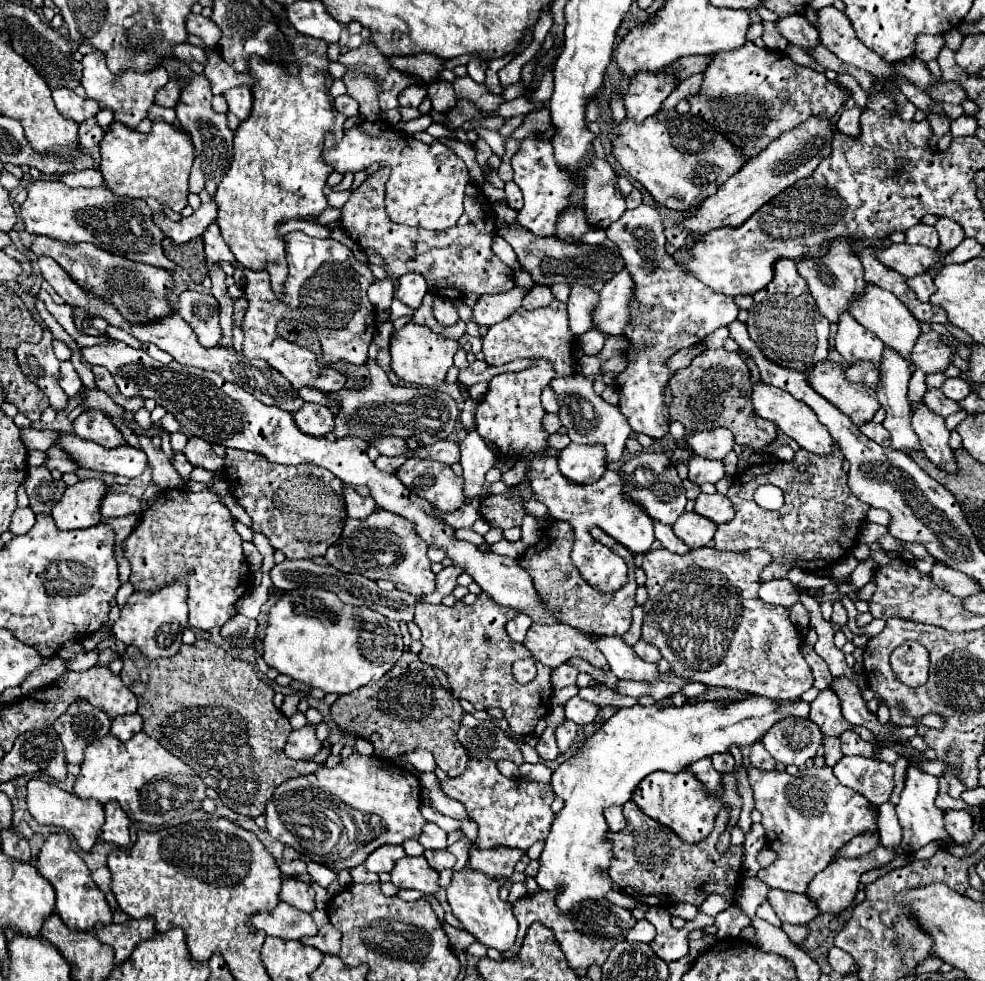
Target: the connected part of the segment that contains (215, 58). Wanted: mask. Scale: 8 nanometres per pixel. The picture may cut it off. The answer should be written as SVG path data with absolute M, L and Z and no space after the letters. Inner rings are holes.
M204 48L206 50L206 64L204 64L204 76L208 78L212 92L214 94L224 94L226 90L234 88L234 86L252 86L254 80L248 74L242 72L234 72L234 68L230 68L230 64L226 64L216 50Z

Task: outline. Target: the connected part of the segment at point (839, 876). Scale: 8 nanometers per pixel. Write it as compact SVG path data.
M878 844L872 852L868 852L866 856L858 856L858 858L834 858L826 870L822 870L820 874L816 874L816 878L810 882L810 888L808 888L808 896L818 904L820 912L822 914L840 914L844 912L846 908L852 906L854 898L856 898L856 892L858 892L858 884L860 884L860 876L864 872L870 872L870 870L880 870L882 866L890 864L896 856L896 850L894 848L886 848L882 844Z

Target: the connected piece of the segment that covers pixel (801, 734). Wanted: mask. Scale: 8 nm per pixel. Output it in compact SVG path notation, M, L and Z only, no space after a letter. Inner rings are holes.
M784 718L764 734L762 744L776 762L802 766L816 756L822 738L820 728L812 720Z

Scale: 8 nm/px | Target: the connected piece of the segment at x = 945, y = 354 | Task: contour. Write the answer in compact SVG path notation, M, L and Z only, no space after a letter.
M934 330L920 334L916 340L916 346L912 350L912 362L924 374L944 372L950 366L952 356L954 356L952 348Z

